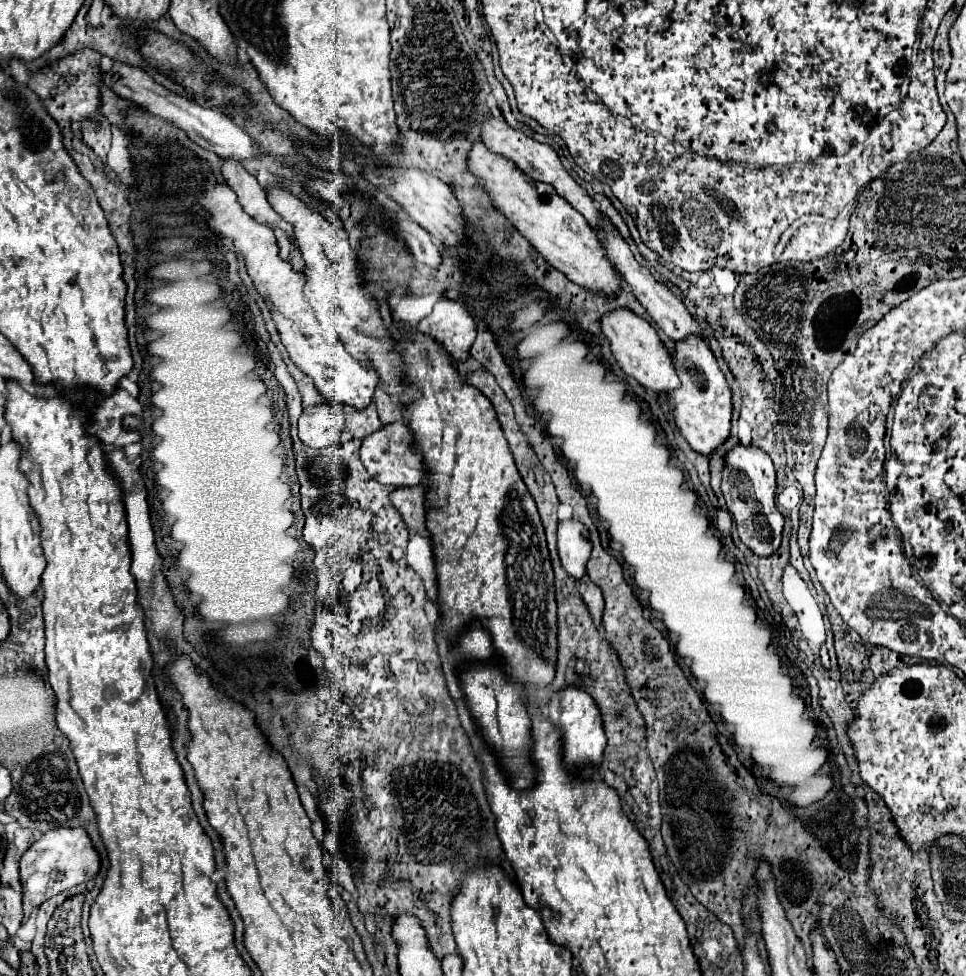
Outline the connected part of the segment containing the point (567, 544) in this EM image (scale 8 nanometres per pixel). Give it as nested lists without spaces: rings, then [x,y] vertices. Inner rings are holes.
[[[577,519],[559,521],[557,549],[559,549],[559,557],[565,571],[575,579],[581,579],[585,573],[585,563],[591,555],[589,529]]]

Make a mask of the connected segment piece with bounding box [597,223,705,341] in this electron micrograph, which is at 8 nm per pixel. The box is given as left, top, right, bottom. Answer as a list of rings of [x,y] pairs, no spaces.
[[[609,223],[609,235],[597,235],[597,237],[601,239],[601,243],[605,243],[609,261],[615,263],[617,271],[623,275],[625,283],[631,287],[631,293],[633,293],[633,295],[637,297],[637,301],[647,309],[647,313],[649,313],[649,315],[653,317],[653,321],[665,331],[665,335],[667,335],[669,339],[673,339],[673,341],[685,341],[689,335],[695,335],[695,337],[699,337],[699,339],[705,339],[705,337],[703,337],[703,329],[701,329],[699,323],[693,319],[693,315],[691,315],[689,309],[683,305],[683,301],[681,301],[679,297],[675,297],[675,295],[669,291],[669,287],[665,287],[663,283],[659,285],[659,281],[651,275],[651,271],[649,271],[649,269],[643,269],[643,267],[635,261],[635,257],[633,257],[629,245],[621,239],[619,231],[617,231],[611,223]]]

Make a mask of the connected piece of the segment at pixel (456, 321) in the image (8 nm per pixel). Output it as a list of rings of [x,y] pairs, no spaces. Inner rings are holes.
[[[439,299],[431,315],[415,325],[415,331],[433,337],[451,357],[451,363],[459,365],[469,357],[469,349],[477,335],[477,325],[463,303]]]

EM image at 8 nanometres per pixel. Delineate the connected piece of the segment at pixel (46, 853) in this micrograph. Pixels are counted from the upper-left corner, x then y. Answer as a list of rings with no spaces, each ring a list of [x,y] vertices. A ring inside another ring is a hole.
[[[83,827],[47,831],[21,857],[21,887],[25,895],[25,921],[29,919],[33,907],[41,905],[49,897],[65,889],[71,889],[73,885],[91,881],[99,873],[99,867],[101,867],[101,857],[97,849],[93,847],[89,833]]]

